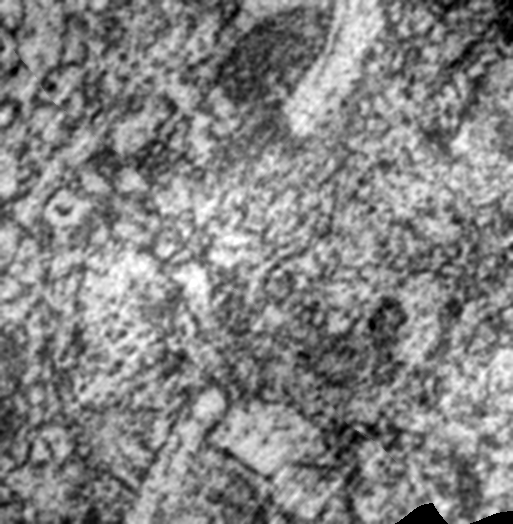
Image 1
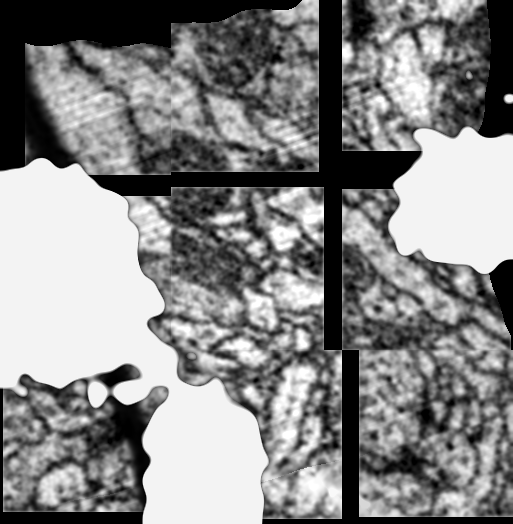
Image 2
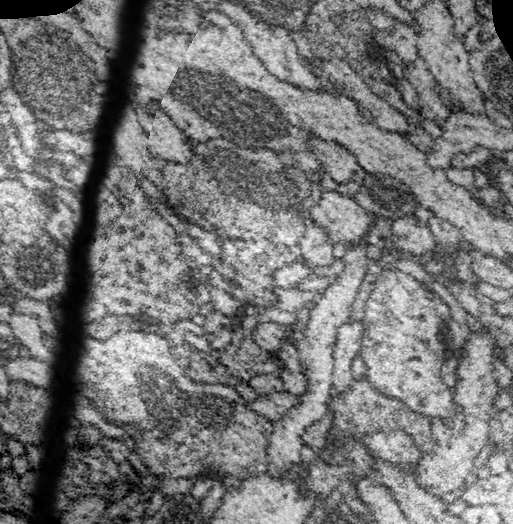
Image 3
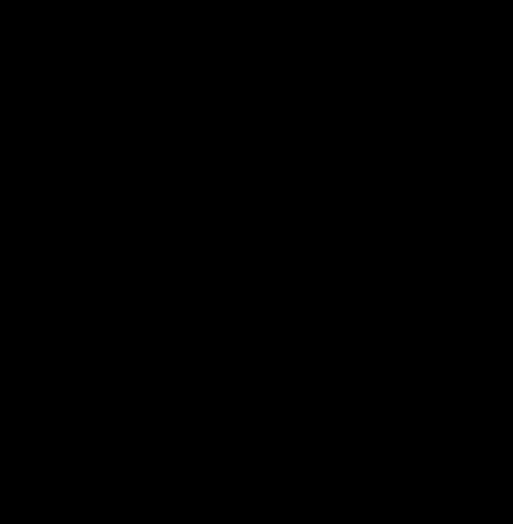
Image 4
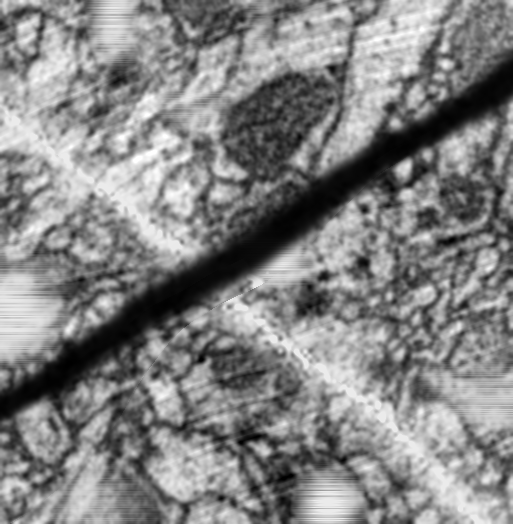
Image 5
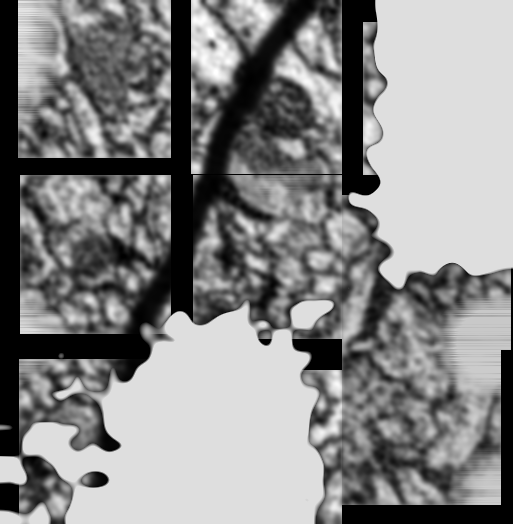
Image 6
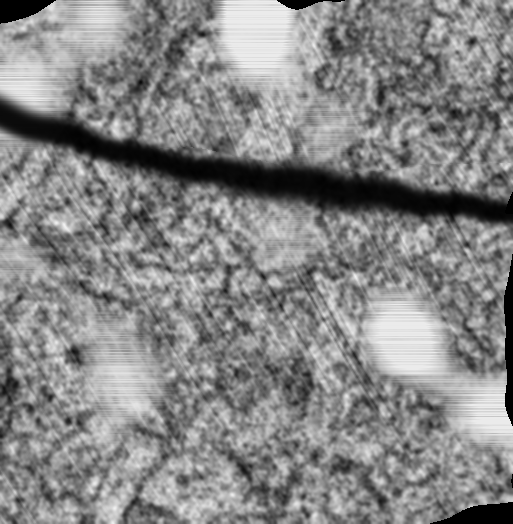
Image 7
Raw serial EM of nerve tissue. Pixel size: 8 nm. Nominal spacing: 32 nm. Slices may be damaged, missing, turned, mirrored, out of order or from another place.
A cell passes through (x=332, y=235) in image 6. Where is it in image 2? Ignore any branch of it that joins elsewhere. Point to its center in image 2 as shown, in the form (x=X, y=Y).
(x=263, y=314)

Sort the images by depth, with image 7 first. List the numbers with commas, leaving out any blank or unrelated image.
7, 1, 2, 5, 3, 6

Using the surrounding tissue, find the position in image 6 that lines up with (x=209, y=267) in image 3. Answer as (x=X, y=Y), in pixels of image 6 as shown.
(x=242, y=245)

